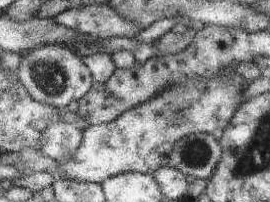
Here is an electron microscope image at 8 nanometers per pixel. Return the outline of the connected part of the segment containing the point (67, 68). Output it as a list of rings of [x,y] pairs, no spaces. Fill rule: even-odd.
[[[46,44],[38,49],[21,53],[17,75],[34,101],[66,109],[72,101],[79,102],[94,87],[94,78],[88,66],[72,47],[62,44]]]

